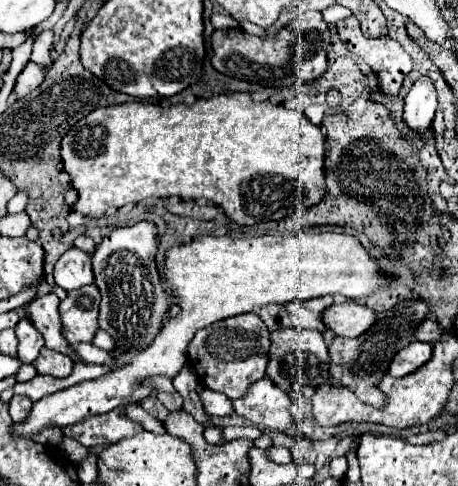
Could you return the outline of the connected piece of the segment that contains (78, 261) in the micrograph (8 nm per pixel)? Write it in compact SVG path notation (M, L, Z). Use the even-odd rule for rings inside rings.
M75 247L65 251L61 259L55 263L55 283L63 287L65 291L71 291L83 285L91 285L93 283L91 255Z

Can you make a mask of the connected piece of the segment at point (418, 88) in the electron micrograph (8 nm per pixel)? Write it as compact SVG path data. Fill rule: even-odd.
M419 77L411 91L405 97L403 107L403 123L421 135L427 135L431 129L431 121L437 109L437 91L433 91L433 83L429 79Z

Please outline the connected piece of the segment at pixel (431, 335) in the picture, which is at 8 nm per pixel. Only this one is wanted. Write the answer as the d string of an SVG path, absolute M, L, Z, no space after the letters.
M423 319L421 323L419 323L419 327L417 327L417 331L415 331L415 339L417 341L429 341L429 343L433 343L433 341L437 341L441 337L441 329L439 329L439 325L433 321L433 319Z

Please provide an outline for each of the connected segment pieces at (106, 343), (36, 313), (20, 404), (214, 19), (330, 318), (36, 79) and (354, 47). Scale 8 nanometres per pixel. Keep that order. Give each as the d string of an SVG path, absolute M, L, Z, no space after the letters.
M101 329L95 333L95 339L93 339L93 343L97 343L97 347L99 347L99 349L103 349L103 351L113 351L113 349L117 349L117 345L115 345L115 339L113 339L109 333L101 331Z
M55 293L35 297L25 307L25 319L29 319L33 323L33 327L37 327L37 331L41 331L47 349L61 351L61 353L69 355L73 361L77 361L69 349L69 343L65 343L65 339L61 339L57 307L59 307L59 297Z
M13 397L9 403L9 413L11 413L13 423L17 423L17 421L23 423L29 417L31 407L33 407L33 403L27 397Z
M213 13L211 17L209 17L209 21L211 21L211 25L215 27L215 29L231 29L231 27L239 27L237 25L237 21L231 17L231 15L217 15L217 13Z
M343 301L343 303L333 303L327 307L321 315L327 331L339 337L359 337L365 333L373 321L375 313L369 307L357 305L353 301Z
M27 63L25 69L17 77L17 83L15 83L15 89L13 89L15 99L23 99L27 93L31 93L35 87L39 87L41 81L45 79L45 75L47 73L39 65Z
M347 17L345 21L337 23L337 33L341 35L341 41L345 41L345 47L359 55L379 77L379 89L389 95L389 97L401 97L401 89L403 89L403 79L405 75L413 69L413 61L409 57L409 53L391 37L377 37L377 39L365 39L361 35L361 29L357 27L357 19Z

